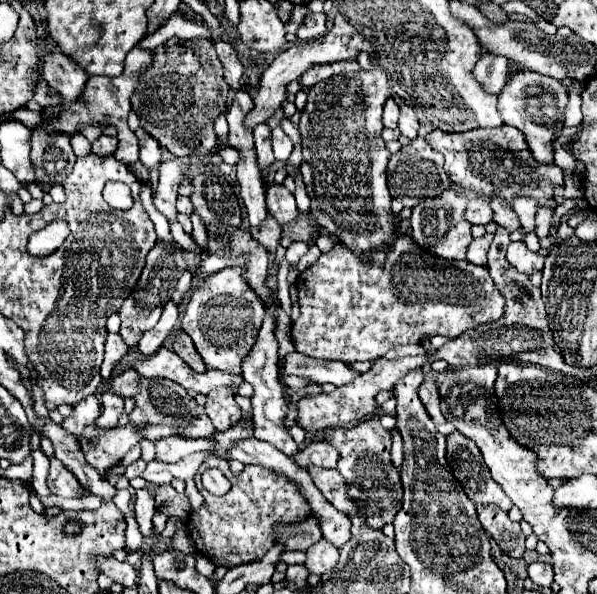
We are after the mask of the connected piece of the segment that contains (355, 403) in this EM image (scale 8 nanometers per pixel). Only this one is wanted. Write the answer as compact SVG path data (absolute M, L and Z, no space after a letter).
M417 355L417 357L403 357L403 359L395 359L389 361L385 357L377 359L375 365L371 367L371 371L363 373L361 377L357 377L353 383L347 383L339 389L335 389L333 393L321 393L321 395L307 395L303 397L297 405L299 405L299 419L297 423L305 429L305 431L321 431L321 429L331 429L331 427L345 427L349 425L353 419L365 419L365 417L373 417L377 413L377 405L375 405L375 395L379 391L385 389L393 389L395 383L399 379L403 379L409 371L413 369L421 369L425 363L429 363L427 355Z

